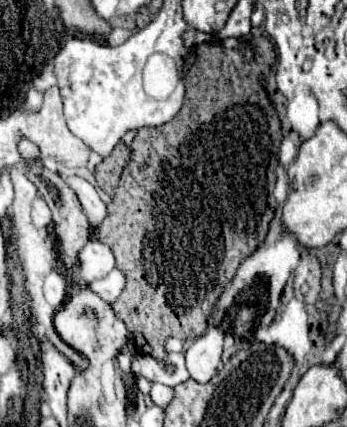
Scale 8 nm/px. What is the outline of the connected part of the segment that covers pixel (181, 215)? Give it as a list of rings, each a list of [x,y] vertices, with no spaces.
[[[255,35],[253,45],[257,47],[257,57],[251,63],[243,61],[243,55],[237,53],[237,49],[225,49],[219,43],[199,43],[185,59],[185,69],[183,69],[183,81],[185,81],[185,103],[179,115],[171,119],[171,123],[165,123],[163,127],[143,127],[139,129],[139,135],[131,143],[131,161],[123,169],[119,187],[115,191],[113,201],[107,205],[107,217],[105,221],[97,227],[101,241],[115,251],[117,267],[125,273],[127,277],[127,287],[121,293],[121,297],[115,303],[115,315],[127,325],[129,333],[135,337],[135,345],[141,353],[145,355],[161,355],[163,353],[163,343],[167,337],[177,337],[177,339],[195,339],[201,337],[207,329],[207,321],[215,309],[215,303],[223,291],[223,287],[233,279],[237,267],[241,265],[243,259],[247,259],[257,243],[261,241],[261,233],[267,233],[267,221],[273,217],[273,199],[271,191],[275,185],[275,171],[279,165],[279,145],[281,145],[281,123],[279,117],[273,111],[271,99],[265,91],[263,75],[267,75],[275,63],[275,47],[273,43],[263,37]]]

